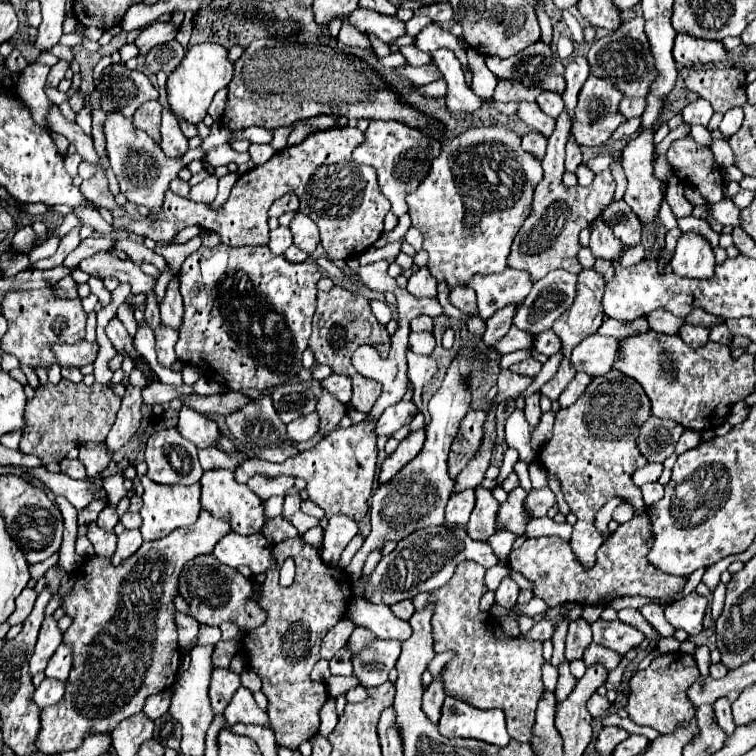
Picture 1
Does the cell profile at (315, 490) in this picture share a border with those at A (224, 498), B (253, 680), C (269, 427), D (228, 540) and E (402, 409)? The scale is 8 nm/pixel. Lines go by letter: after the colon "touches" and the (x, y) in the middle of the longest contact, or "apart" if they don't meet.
A: touches (236, 480)
B: apart
C: touches (271, 461)
D: apart
E: touches (373, 431)

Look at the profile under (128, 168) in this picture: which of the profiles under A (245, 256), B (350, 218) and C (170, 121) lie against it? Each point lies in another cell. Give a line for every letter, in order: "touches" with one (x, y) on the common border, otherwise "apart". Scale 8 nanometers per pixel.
A: apart
B: touches (160, 206)
C: touches (171, 157)

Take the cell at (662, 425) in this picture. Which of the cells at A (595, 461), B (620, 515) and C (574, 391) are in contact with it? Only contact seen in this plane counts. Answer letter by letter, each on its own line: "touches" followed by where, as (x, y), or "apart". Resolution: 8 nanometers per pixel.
A: touches (636, 440)
B: apart
C: apart

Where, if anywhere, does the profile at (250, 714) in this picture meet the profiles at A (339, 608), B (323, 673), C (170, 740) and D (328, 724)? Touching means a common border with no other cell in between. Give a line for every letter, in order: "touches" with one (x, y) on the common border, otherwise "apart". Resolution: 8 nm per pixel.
A: touches (268, 718)
B: apart
C: apart
D: apart

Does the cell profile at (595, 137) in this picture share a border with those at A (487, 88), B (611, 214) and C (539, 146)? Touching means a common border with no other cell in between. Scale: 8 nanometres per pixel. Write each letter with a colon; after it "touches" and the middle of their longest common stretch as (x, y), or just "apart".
A: apart
B: apart
C: apart

